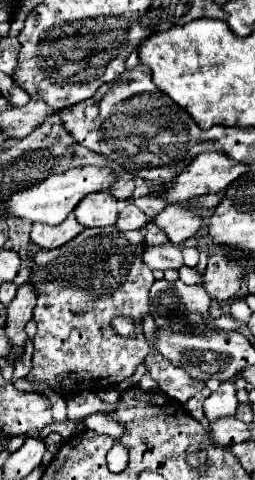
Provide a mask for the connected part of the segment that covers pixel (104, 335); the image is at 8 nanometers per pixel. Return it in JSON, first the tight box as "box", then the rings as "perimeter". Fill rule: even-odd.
{"box":[26,226,154,398],"perimeter":[[[116,226],[106,228],[86,228],[82,234],[72,238],[60,248],[54,250],[38,250],[30,262],[30,280],[36,290],[36,308],[34,320],[38,324],[38,332],[32,338],[34,354],[32,354],[32,370],[26,376],[28,382],[40,384],[46,382],[52,392],[70,398],[84,390],[94,388],[116,387],[120,382],[128,380],[136,366],[148,356],[150,348],[144,340],[142,332],[136,332],[136,338],[124,338],[112,330],[112,318],[128,316],[136,320],[136,328],[142,328],[144,316],[148,314],[148,292],[154,284],[152,270],[142,262],[142,232],[122,232]]]}

